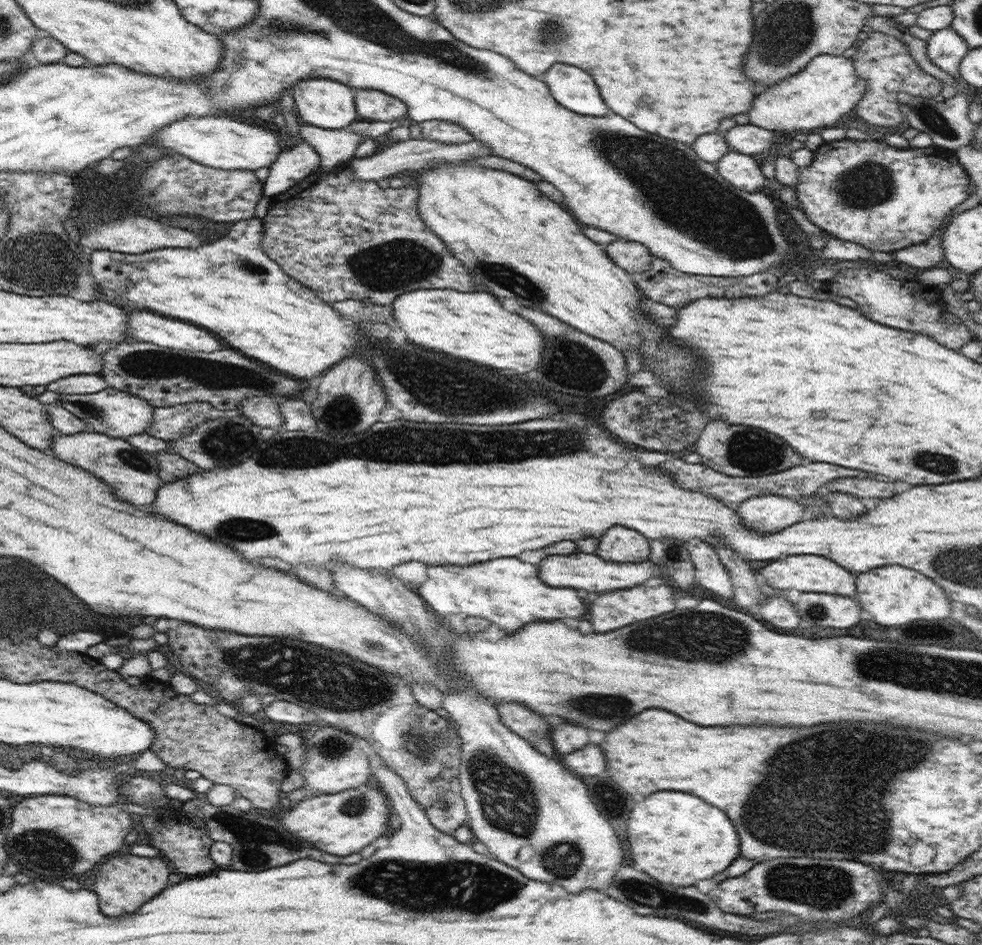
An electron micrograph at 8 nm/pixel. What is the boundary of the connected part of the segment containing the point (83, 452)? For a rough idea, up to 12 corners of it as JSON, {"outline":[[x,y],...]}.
{"outline":[[92,430],[56,433],[50,454],[150,506],[160,488],[157,453]]}

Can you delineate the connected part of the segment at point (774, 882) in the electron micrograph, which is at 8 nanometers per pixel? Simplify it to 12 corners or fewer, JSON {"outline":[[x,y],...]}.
{"outline":[[773,858],[716,884],[724,912],[839,922],[884,900],[854,860]]}

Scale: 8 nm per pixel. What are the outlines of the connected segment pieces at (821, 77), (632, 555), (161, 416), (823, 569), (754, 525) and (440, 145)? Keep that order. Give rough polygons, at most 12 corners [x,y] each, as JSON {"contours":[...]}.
{"contours":[[[819,55],[760,94],[749,123],[830,127],[866,92],[853,58]],[[630,528],[600,538],[598,556],[614,562],[646,562],[648,540]],[[209,402],[154,407],[146,434],[162,440],[186,435],[200,423],[236,417]],[[824,556],[774,559],[767,585],[852,598],[854,576]],[[753,496],[736,513],[755,534],[802,520],[799,499]],[[409,139],[347,164],[356,181],[490,155],[474,140]]]}

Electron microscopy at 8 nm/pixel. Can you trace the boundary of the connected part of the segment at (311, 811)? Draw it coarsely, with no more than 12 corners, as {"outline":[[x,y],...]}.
{"outline":[[366,783],[302,798],[288,834],[336,856],[391,833],[386,793]]}

